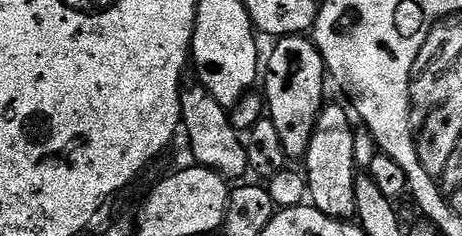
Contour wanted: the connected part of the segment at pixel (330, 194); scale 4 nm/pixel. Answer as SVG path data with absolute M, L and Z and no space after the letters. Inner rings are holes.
M324 105L313 132L313 140L309 140L309 152L305 159L305 177L310 205L315 206L325 216L340 220L355 218L355 179L357 167L354 162L353 142L354 129L351 124L352 115L348 107Z

